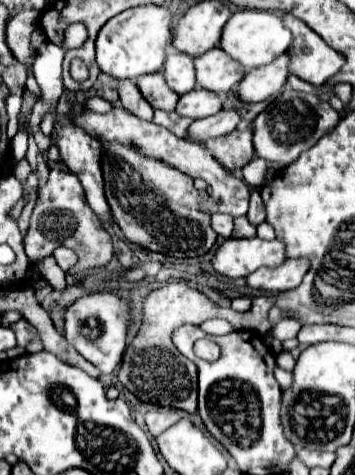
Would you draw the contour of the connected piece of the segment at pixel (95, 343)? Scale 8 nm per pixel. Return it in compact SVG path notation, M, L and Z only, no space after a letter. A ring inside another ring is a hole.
M98 292L98 294L86 296L86 298L74 302L72 306L68 306L64 336L102 374L112 374L124 354L126 314L128 312L130 312L130 306L110 292Z

